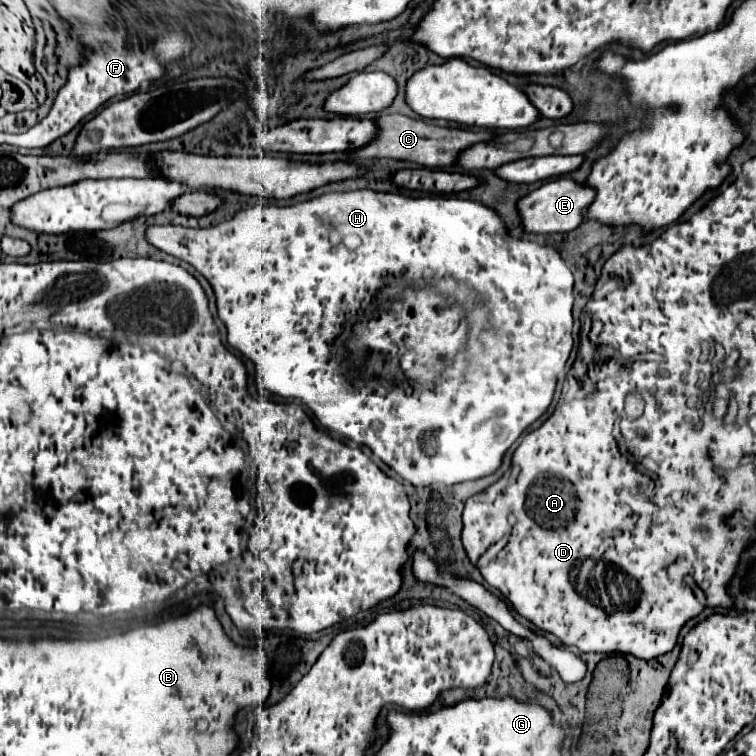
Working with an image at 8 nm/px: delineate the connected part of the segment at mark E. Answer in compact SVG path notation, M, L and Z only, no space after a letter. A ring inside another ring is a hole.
M559 178L543 184L529 196L521 198L519 202L519 214L523 220L523 226L527 232L535 234L551 234L551 232L569 232L575 230L585 222L585 212L595 200L595 188L579 184L571 178Z

